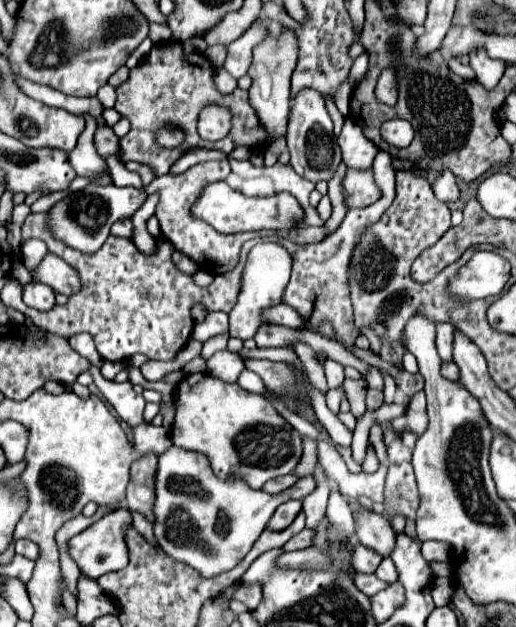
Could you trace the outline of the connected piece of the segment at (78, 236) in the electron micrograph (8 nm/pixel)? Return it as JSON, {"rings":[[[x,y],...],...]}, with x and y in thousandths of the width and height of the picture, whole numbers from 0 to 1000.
{"rings":[[[219,293],[211,297],[169,297],[161,303],[138,306],[130,316],[114,319],[91,335],[95,354],[91,367],[99,376],[134,396],[161,402],[161,405],[184,405],[207,383],[211,364],[219,354],[234,348],[254,348],[258,338],[277,325],[285,316],[281,303],[262,303],[262,300],[227,300]]]}

